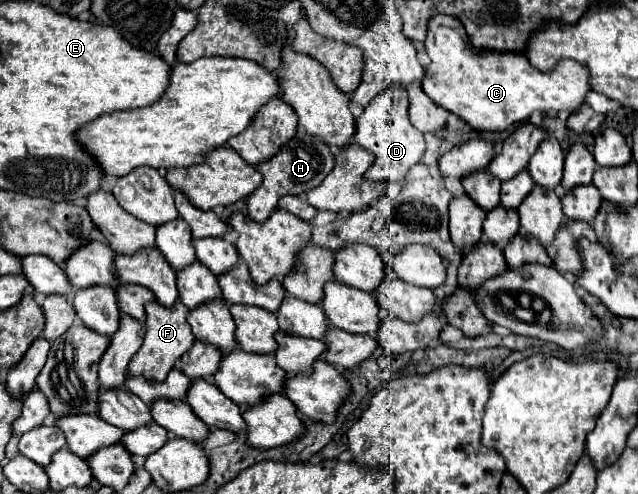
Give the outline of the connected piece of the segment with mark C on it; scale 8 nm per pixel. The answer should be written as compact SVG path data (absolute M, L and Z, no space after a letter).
M434 16L428 24L424 44L432 62L422 80L422 90L438 106L456 114L478 132L504 132L516 122L530 120L536 110L542 114L574 114L580 110L586 94L592 90L588 68L576 60L562 60L552 72L540 72L524 54L474 50L464 26L454 16Z

